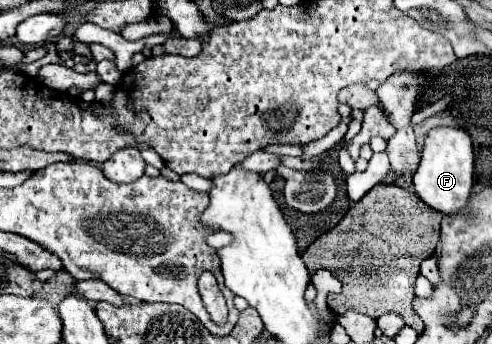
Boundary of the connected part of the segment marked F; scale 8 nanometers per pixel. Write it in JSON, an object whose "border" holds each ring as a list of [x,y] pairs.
{"border":[[[460,127],[430,129],[420,153],[420,165],[414,173],[416,195],[432,209],[450,215],[466,205],[474,181],[474,149],[470,135]]]}

